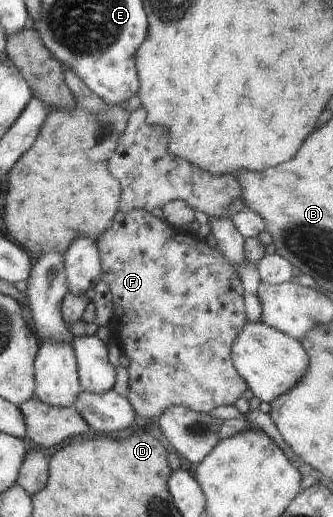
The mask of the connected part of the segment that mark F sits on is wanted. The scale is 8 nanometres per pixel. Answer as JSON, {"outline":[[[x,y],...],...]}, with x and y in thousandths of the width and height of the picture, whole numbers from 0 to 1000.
{"outline":[[[390,406],[384,412],[357,408],[342,418],[336,435],[288,464],[288,476],[294,491],[300,491],[300,518],[306,518],[300,542],[324,551],[342,573],[342,615],[330,619],[324,632],[342,662],[360,665],[366,681],[381,692],[387,758],[378,770],[408,801],[414,818],[465,834],[465,820],[486,805],[486,797],[517,785],[547,785],[586,797],[622,801],[652,787],[706,783],[745,750],[700,708],[697,669],[715,654],[715,646],[748,623],[736,603],[727,542],[721,542],[712,518],[691,511],[652,480],[631,480],[616,464],[595,455],[523,443],[438,406]]]}

